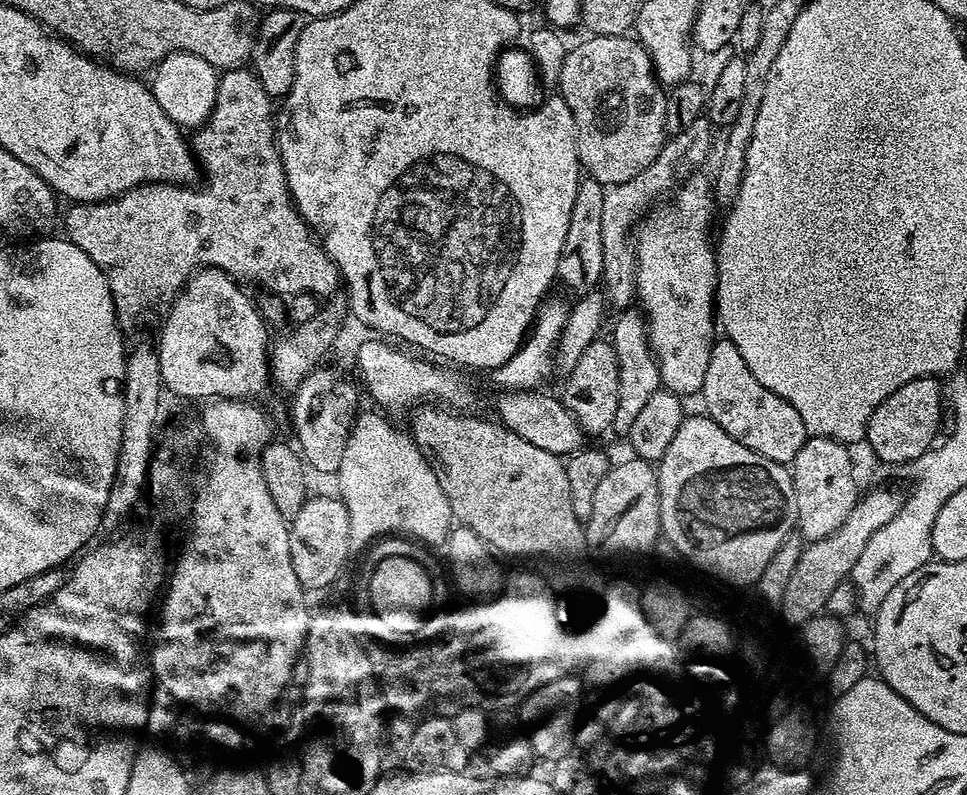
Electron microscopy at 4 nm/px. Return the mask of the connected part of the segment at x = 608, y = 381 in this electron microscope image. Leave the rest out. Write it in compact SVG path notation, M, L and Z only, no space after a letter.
M604 338L590 342L590 346L582 350L582 358L578 358L574 370L567 372L563 378L562 399L580 429L589 435L604 431L607 433L618 410L618 358L612 343Z

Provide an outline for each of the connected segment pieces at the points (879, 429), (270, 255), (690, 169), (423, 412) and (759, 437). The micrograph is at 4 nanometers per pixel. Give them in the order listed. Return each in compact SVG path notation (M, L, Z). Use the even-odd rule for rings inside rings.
M935 376L914 378L914 382L898 386L898 390L894 390L894 394L870 414L866 444L872 447L873 454L882 463L907 466L933 447L936 431L939 433L942 428L942 405L946 400L945 393L944 396L940 393L940 383Z
M241 66L227 69L220 76L214 110L207 122L195 129L193 136L196 137L191 137L190 143L199 167L202 169L202 180L204 176L204 185L201 188L183 184L139 184L138 187L132 188L129 192L124 192L121 196L116 197L115 200L97 200L94 204L73 203L69 207L72 209L69 212L67 209L63 213L63 235L71 244L78 246L78 250L82 250L82 254L86 254L90 258L90 262L94 262L94 266L98 266L98 270L102 270L102 274L112 291L112 301L114 302L117 321L124 326L136 324L143 316L148 316L151 312L158 311L160 307L163 309L165 306L171 305L172 301L176 299L176 295L184 289L185 280L198 268L220 268L237 282L253 280L254 283L261 284L264 288L269 288L272 291L269 293L275 294L280 298L291 298L300 292L308 292L317 298L327 298L337 291L342 284L338 266L332 261L330 254L326 254L324 245L314 235L308 223L302 218L302 214L296 209L296 203L292 201L284 167L280 161L280 149L276 147L274 100L273 97L266 94L266 90L262 90L262 82L258 82L255 72Z
M701 116L686 130L671 135L654 162L646 170L642 170L637 178L630 178L630 181L622 184L609 185L605 189L601 225L603 274L600 284L605 303L611 309L629 308L635 299L636 261L635 251L630 245L631 228L639 221L645 209L666 194L664 192L670 192L675 185L695 173L699 169L697 167L705 162L712 148L712 132L714 133L714 128L711 121L708 117Z
M420 406L411 413L412 441L422 450L429 466L450 502L455 523L474 530L478 538L487 544L497 557L509 556L512 560L557 560L568 564L568 576L584 588L596 584L596 572L592 568L583 568L586 553L586 528L574 514L574 505L570 502L570 481L566 478L564 460L518 438L509 428L495 419L483 420L480 416L463 416L460 410L448 406Z
M726 338L715 341L710 350L710 363L706 365L706 382L702 389L704 396L703 411L734 438L734 442L742 442L742 446L750 446L762 458L770 458L770 462L791 465L793 458L802 450L809 435L802 422L802 414L786 402L786 398L778 398L754 374L750 374L750 366L738 354L738 346Z

